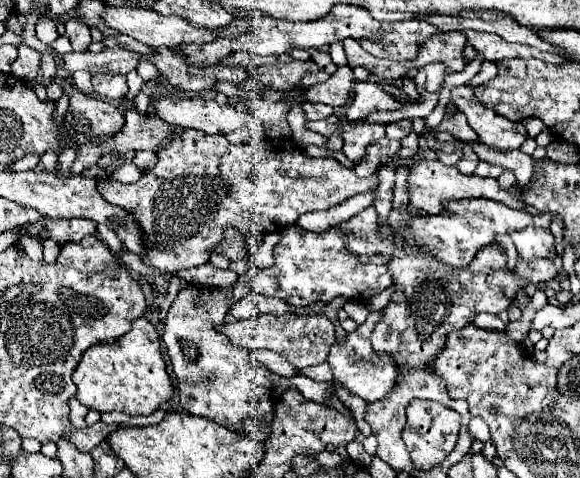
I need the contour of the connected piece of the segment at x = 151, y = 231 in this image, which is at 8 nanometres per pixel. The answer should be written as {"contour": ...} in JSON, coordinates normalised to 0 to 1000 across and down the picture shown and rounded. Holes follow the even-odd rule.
{"contour":[[[314,272],[310,280],[300,280],[293,301],[276,310],[272,339],[262,356],[245,360],[241,377],[231,385],[207,385],[203,377],[166,377],[166,393],[172,410],[197,427],[214,435],[231,452],[231,460],[241,473],[245,490],[245,548],[272,573],[262,582],[262,607],[266,607],[266,636],[272,644],[276,623],[290,611],[293,582],[317,561],[355,552],[366,523],[376,519],[379,502],[386,498],[386,485],[393,477],[410,477],[414,490],[466,490],[479,485],[514,460],[514,452],[538,444],[538,439],[562,439],[590,418],[645,397],[652,389],[652,368],[641,364],[638,372],[617,372],[607,351],[590,347],[576,331],[534,331],[521,318],[521,310],[510,305],[503,289],[479,289],[479,293],[445,293],[445,297],[417,297],[417,301],[397,301],[386,280],[352,280],[341,272]],[[355,322],[369,322],[362,335],[355,335]]]}

